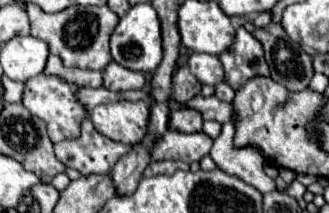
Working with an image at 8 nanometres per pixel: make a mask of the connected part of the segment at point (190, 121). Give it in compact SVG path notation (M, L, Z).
M181 107L181 109L171 111L169 127L175 129L175 131L183 131L183 133L195 133L195 131L201 131L201 127L203 127L203 117L201 117L199 111L195 111L195 109Z

